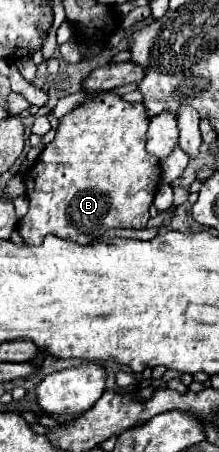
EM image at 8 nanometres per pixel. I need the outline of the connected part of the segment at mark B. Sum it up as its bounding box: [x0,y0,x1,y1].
[19,92,161,246]

